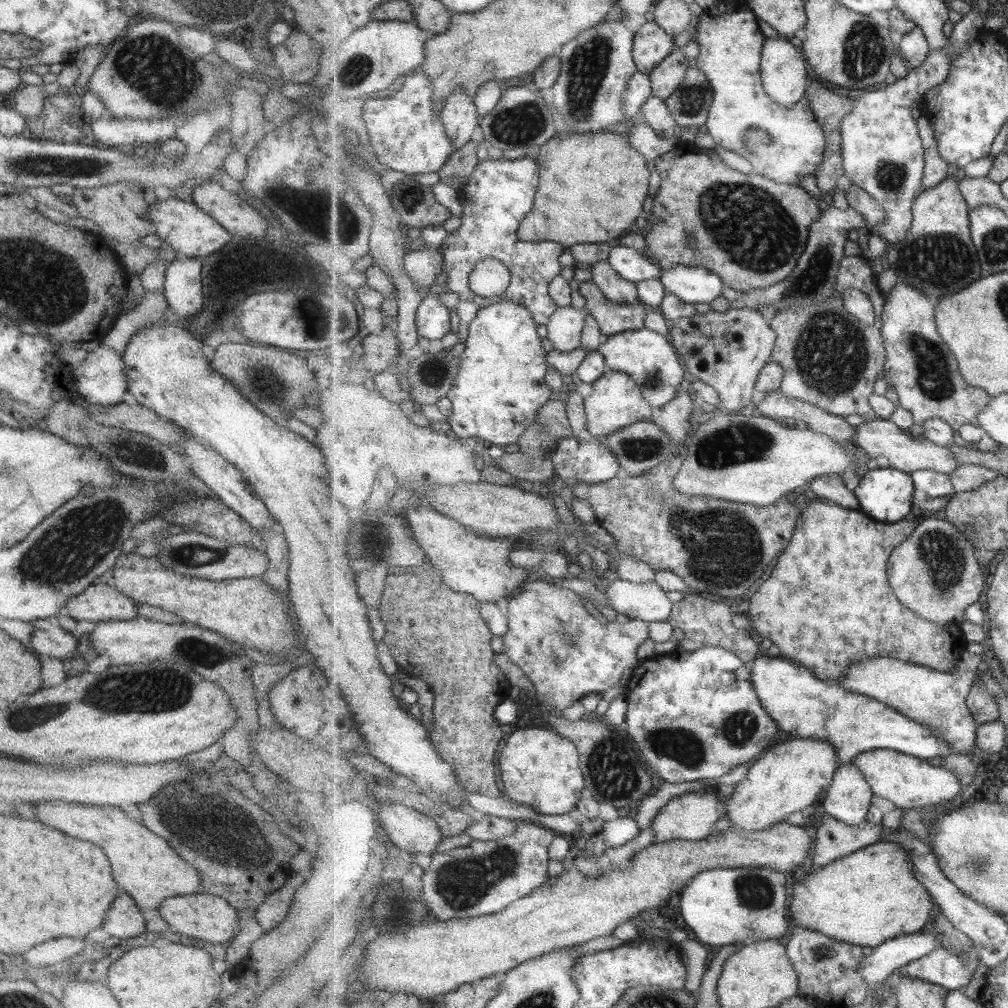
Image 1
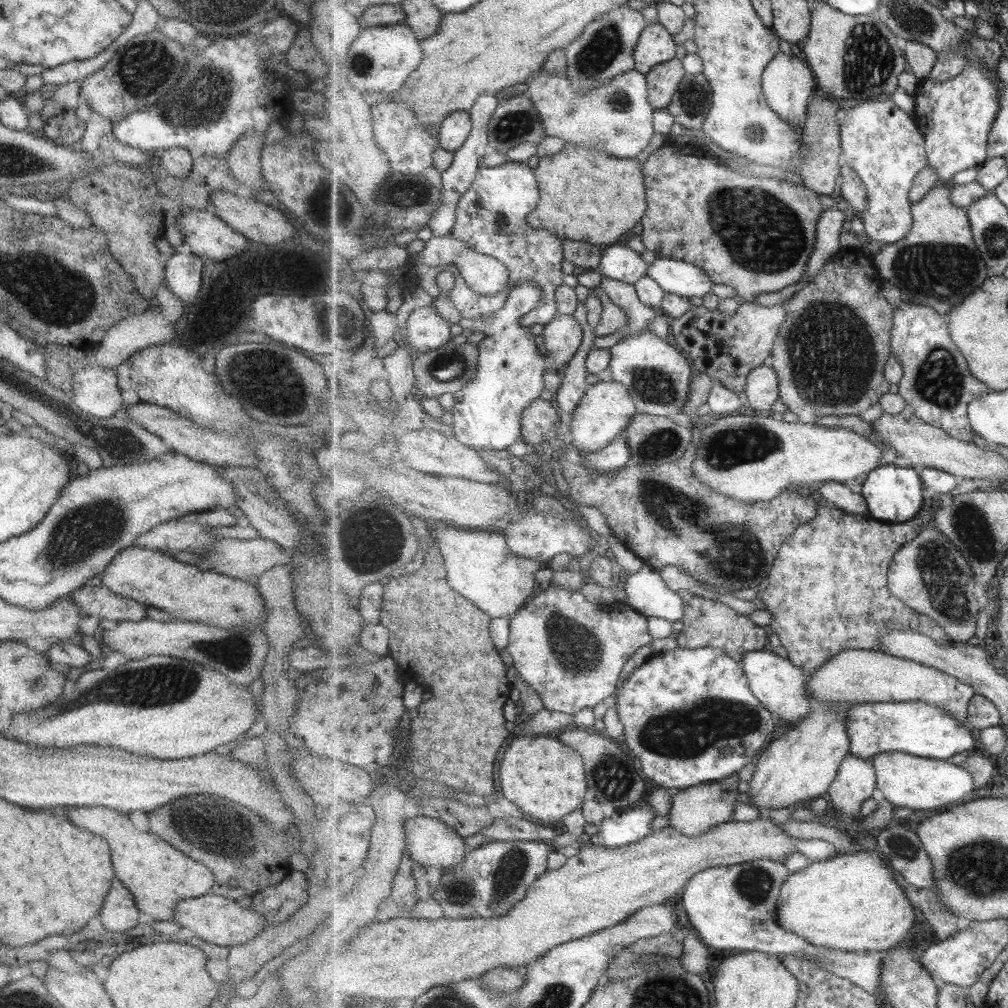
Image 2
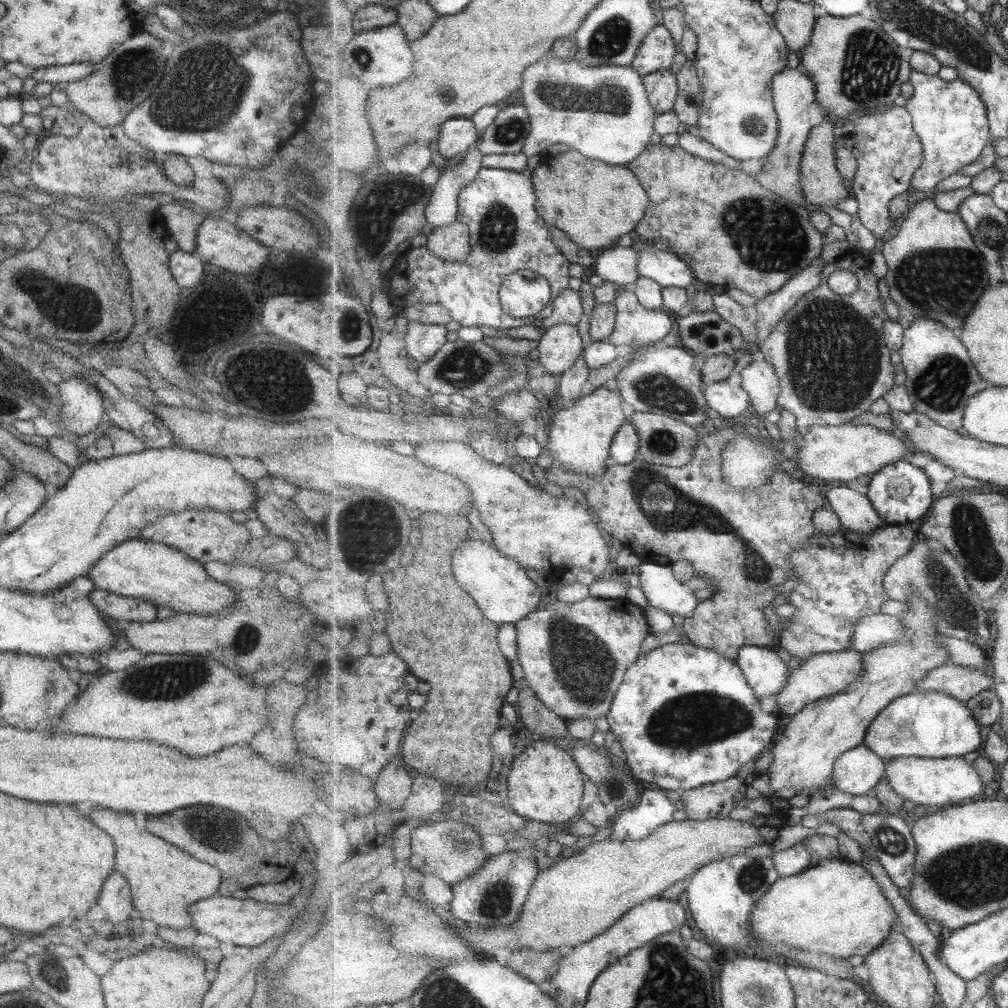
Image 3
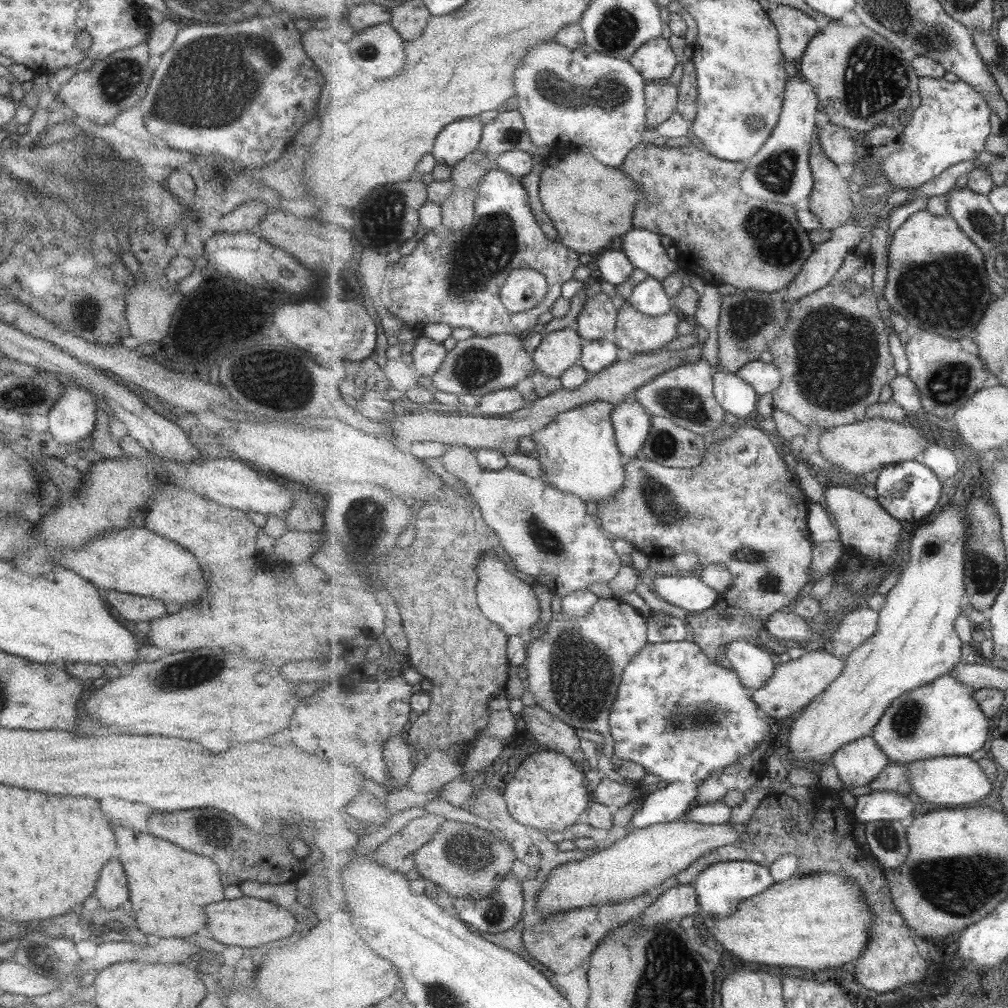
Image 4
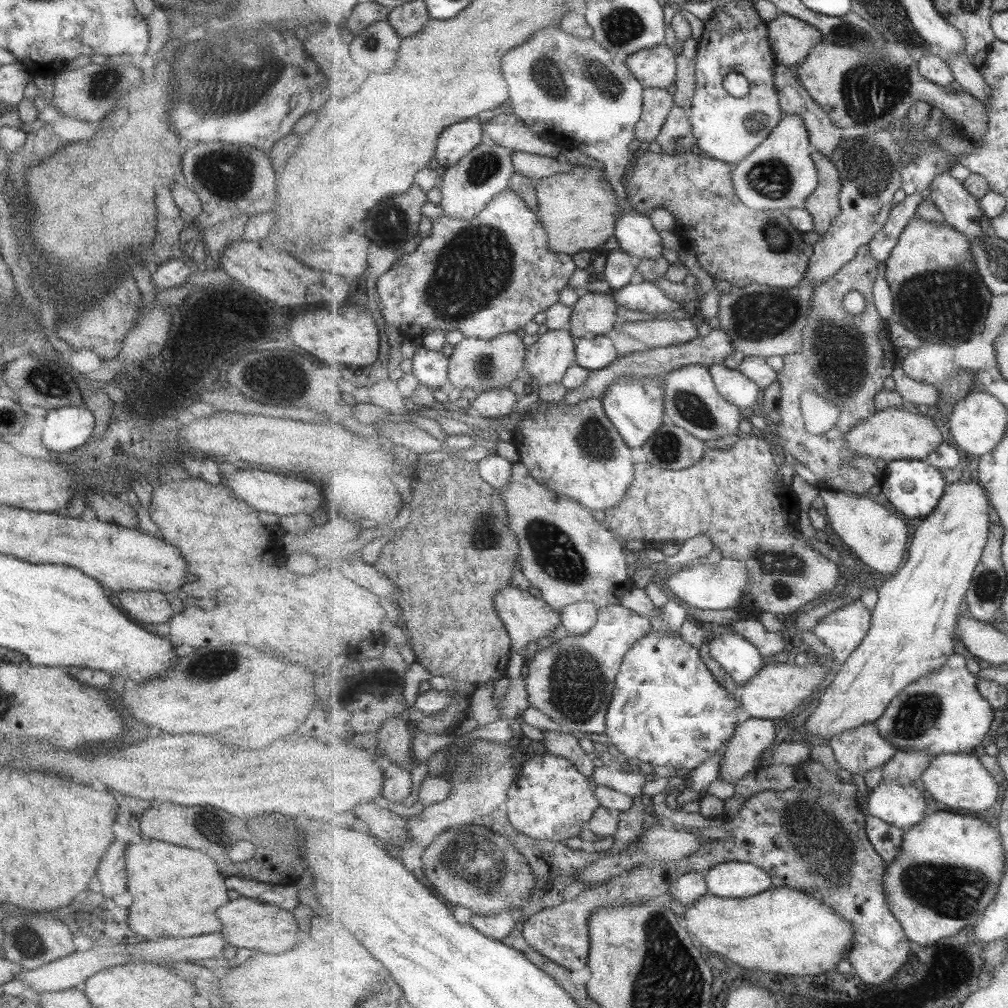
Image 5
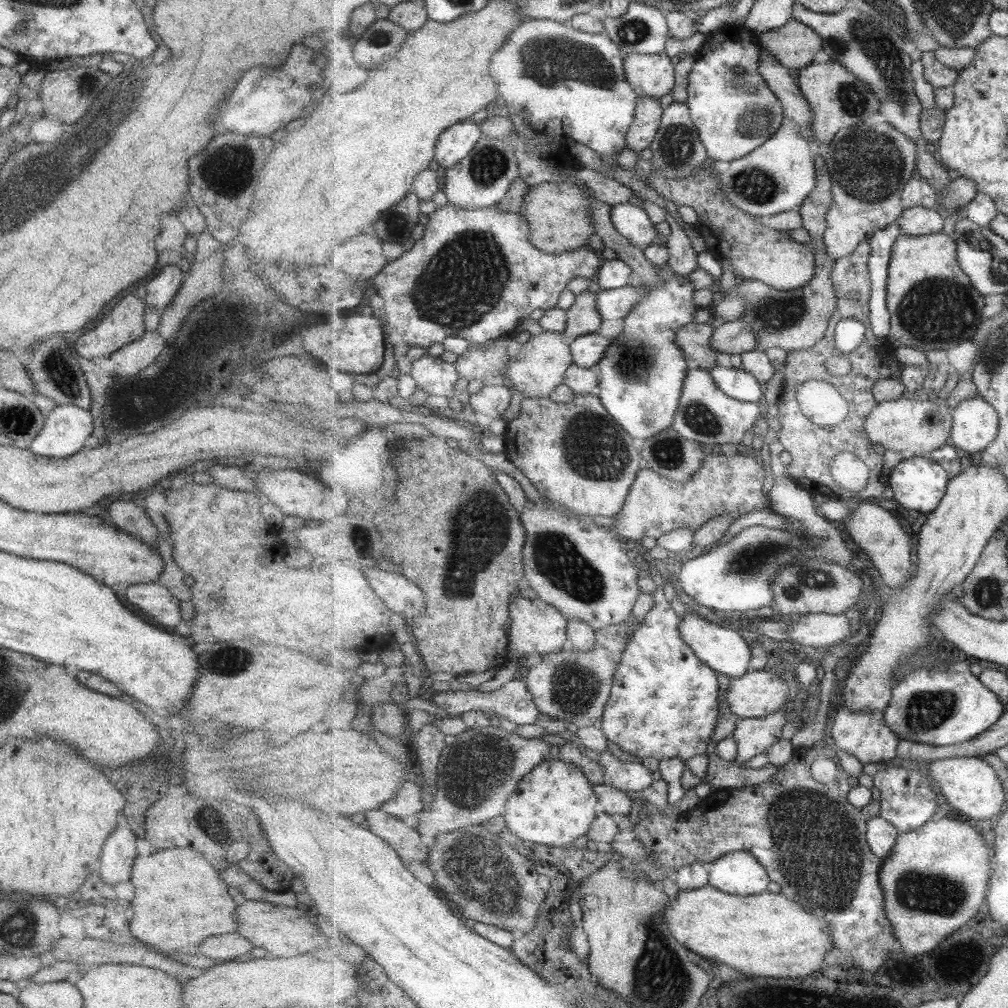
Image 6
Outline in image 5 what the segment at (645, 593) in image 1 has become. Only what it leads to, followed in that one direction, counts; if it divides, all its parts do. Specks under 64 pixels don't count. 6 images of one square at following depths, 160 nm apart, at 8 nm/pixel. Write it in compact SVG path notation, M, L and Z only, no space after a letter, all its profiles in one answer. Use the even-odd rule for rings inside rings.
M723 559L720 564L699 561L689 569L668 574L667 578L665 589L669 595L676 595L678 600L701 610L727 610L738 606L750 583L748 570L739 559Z

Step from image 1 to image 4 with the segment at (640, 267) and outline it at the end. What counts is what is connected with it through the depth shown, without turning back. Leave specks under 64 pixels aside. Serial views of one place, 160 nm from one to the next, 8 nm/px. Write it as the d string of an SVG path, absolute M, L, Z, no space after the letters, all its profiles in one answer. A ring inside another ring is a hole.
M611 248L599 256L597 265L601 279L615 287L626 284L636 269L623 250L617 251Z

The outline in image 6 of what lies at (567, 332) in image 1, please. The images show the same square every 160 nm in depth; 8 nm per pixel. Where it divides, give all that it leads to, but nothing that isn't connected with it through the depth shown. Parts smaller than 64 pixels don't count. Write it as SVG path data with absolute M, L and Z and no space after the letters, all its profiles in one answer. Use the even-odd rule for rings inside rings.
M544 331L533 337L531 336L525 344L521 345L519 353L511 357L508 379L515 386L515 391L521 392L529 398L549 397L550 394L553 394L553 391L564 383L569 367L574 365L574 356L570 345L563 342L563 334L558 332Z

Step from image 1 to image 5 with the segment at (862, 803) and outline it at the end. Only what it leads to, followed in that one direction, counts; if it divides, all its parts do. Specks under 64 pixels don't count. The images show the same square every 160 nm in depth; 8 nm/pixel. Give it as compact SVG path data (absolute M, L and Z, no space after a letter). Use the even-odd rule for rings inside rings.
M874 724L846 730L833 737L829 745L841 769L861 776L873 768L884 768L898 751Z

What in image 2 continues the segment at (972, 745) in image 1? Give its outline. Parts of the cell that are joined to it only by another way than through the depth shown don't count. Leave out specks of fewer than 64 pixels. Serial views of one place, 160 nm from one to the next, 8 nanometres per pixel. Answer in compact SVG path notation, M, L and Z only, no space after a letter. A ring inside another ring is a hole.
M849 649L834 656L815 674L809 676L810 697L820 703L909 702L920 700L941 706L963 725L970 726L969 705L976 690L945 671L899 658L881 650Z

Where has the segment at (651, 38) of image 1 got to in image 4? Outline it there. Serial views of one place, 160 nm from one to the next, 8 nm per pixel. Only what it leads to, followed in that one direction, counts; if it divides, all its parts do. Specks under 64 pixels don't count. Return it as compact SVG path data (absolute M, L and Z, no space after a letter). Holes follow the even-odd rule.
M663 36L653 37L653 41L641 46L630 62L647 82L667 80L673 74L675 66L681 64L677 62L669 40Z

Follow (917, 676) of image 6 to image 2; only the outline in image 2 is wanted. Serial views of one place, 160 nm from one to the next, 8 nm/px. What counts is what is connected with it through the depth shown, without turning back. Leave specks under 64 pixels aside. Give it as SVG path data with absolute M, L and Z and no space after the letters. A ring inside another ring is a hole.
M920 700L853 703L846 710L846 726L851 739L850 753L865 760L872 760L879 753L903 751L920 758L945 761L955 753L971 751L975 744L970 726L961 724L944 707Z

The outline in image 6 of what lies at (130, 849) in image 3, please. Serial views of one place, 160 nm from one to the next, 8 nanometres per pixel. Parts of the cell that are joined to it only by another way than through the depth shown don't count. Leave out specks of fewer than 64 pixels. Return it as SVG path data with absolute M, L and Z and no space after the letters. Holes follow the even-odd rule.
M173 847L153 850L147 856L137 856L131 867L131 884L134 897L131 899L133 916L128 918L130 934L134 940L148 944L149 950L163 950L173 954L173 950L189 953L199 942L208 936L236 932L237 923L232 912L237 906L238 899L227 894L225 882L219 878L219 872L213 868L204 856L196 850L187 847Z

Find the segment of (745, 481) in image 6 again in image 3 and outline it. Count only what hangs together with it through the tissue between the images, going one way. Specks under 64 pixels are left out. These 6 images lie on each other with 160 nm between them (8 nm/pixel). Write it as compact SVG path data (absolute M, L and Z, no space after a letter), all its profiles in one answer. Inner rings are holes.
M723 429L700 438L692 461L682 467L665 466L647 462L640 454L627 465L609 464L603 478L591 478L577 474L561 464L553 464L545 473L550 482L559 487L576 487L587 499L590 510L597 516L599 526L614 539L630 549L642 562L651 561L671 566L673 562L687 560L695 562L694 570L709 572L709 568L721 570L715 572L716 582L721 582L721 590L711 595L703 595L694 610L693 617L683 623L687 641L695 646L709 647L727 658L737 660L744 646L769 646L775 642L775 629L768 626L763 608L769 606L775 598L775 586L787 582L792 574L791 554L809 546L812 534L816 530L813 517L820 509L828 507L827 499L815 494L800 479L789 476L789 467L778 464L771 475L769 484L759 489L737 489L725 483L722 466L723 449L739 436L735 429Z

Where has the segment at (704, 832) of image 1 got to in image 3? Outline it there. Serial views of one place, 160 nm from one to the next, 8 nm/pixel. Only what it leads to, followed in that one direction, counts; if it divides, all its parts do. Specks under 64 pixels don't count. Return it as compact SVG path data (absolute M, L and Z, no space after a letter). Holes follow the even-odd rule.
M755 761L743 767L737 776L729 780L711 783L681 793L684 811L689 820L730 818L730 814L746 798L753 780L760 774L754 771Z

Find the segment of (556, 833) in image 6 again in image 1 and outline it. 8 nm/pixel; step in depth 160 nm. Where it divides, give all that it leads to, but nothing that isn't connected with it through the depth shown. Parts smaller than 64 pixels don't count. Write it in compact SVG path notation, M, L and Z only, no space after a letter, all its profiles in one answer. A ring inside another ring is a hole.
M532 727L513 732L498 760L504 795L545 815L567 814L577 809L580 800L587 794L579 756L576 743L553 729Z

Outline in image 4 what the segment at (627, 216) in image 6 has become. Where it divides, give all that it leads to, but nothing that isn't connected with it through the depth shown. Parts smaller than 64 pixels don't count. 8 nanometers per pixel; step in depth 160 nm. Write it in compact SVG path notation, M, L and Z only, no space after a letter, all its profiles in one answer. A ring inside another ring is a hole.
M644 227L630 230L623 236L622 250L636 268L647 271L661 282L677 272L684 274L674 261L672 249L663 248L661 235L656 231L645 230Z

